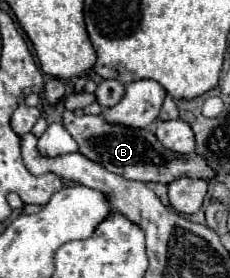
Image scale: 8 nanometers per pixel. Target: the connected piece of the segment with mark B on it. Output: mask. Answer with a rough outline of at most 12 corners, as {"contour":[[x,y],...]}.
{"contour":[[63,113],[79,153],[143,183],[213,179],[199,153],[149,129]]}

